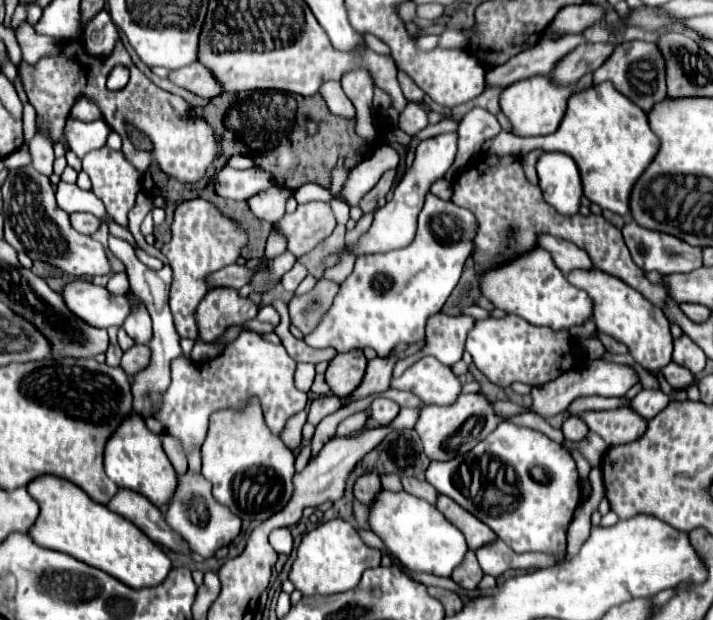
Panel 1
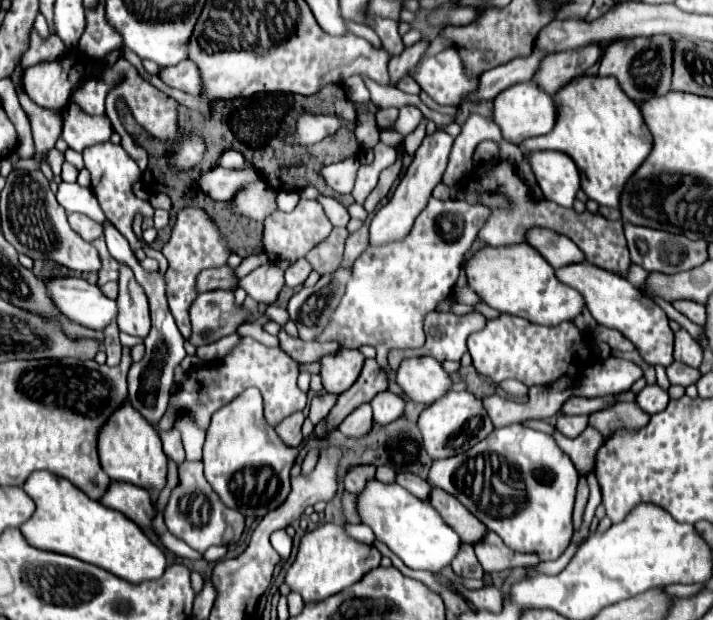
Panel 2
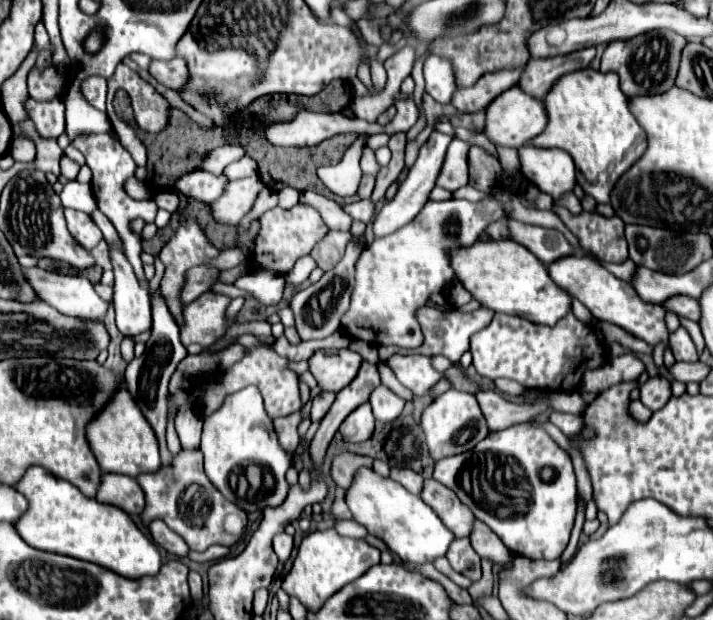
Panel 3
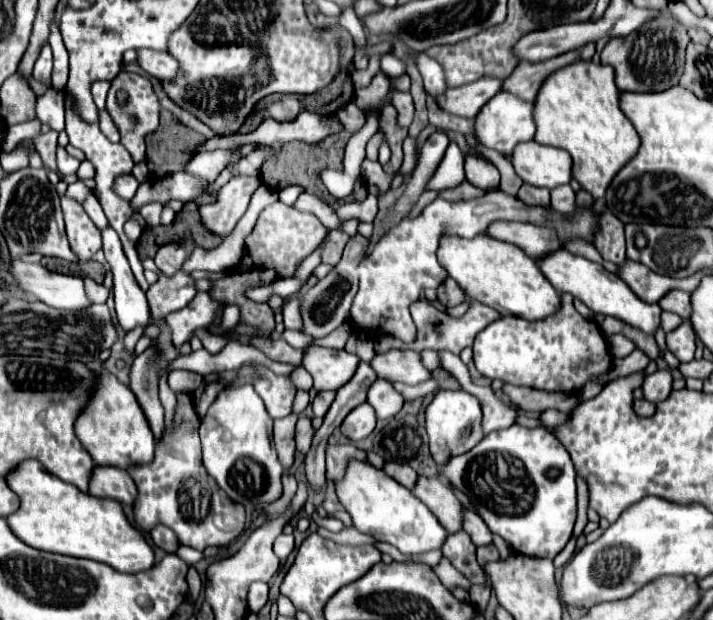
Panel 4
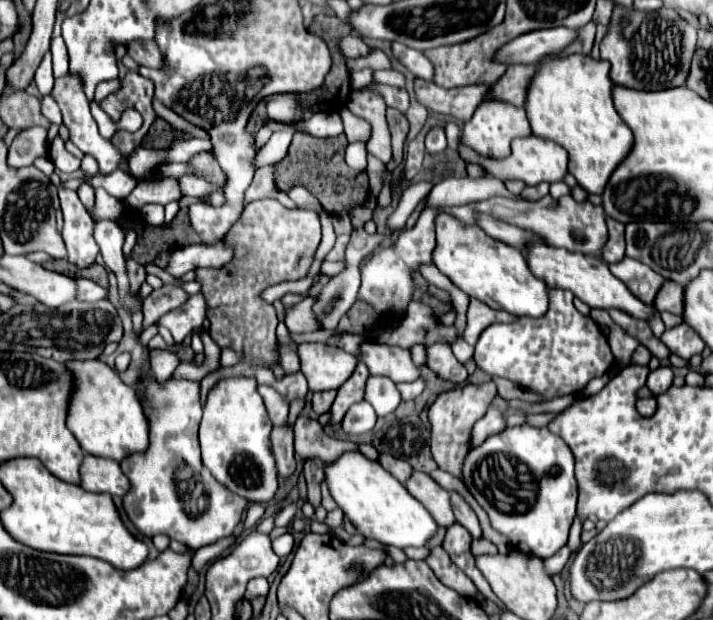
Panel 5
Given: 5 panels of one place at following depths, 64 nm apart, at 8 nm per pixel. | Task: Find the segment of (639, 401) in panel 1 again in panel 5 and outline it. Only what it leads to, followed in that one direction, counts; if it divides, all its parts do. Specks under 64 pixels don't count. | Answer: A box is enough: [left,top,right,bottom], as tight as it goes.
[646,366,672,396]

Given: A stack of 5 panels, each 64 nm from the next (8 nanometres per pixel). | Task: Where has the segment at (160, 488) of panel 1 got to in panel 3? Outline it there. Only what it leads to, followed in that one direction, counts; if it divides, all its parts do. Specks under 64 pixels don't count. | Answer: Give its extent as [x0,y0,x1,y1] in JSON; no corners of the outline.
[86,386,160,476]

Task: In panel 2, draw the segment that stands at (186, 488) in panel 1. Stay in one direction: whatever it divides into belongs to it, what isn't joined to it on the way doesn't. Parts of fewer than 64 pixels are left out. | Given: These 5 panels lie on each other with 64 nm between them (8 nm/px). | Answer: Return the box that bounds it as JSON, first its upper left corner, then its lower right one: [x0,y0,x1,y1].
[164,460,244,554]

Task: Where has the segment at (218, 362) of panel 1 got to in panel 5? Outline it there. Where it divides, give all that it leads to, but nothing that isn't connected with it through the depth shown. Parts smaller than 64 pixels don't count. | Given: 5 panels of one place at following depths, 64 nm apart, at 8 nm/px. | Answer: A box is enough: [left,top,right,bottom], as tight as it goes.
[258,386,288,426]

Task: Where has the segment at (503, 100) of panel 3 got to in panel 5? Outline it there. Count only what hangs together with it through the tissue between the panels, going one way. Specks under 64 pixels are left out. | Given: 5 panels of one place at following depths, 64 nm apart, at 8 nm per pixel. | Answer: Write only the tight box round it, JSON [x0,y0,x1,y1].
[460,100,530,158]

